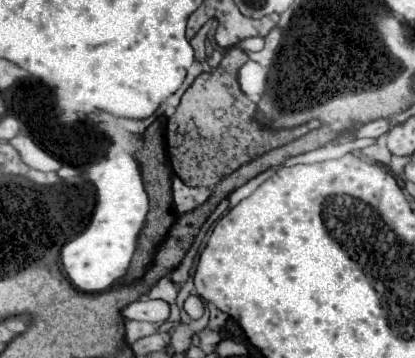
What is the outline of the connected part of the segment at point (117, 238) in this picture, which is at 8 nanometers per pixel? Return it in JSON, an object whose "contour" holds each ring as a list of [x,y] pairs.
{"contour":[[[129,154],[99,160],[85,172],[97,188],[97,206],[89,226],[61,248],[61,266],[77,290],[97,294],[127,274],[137,248],[137,236],[149,212],[149,196],[141,180],[139,163]]]}

